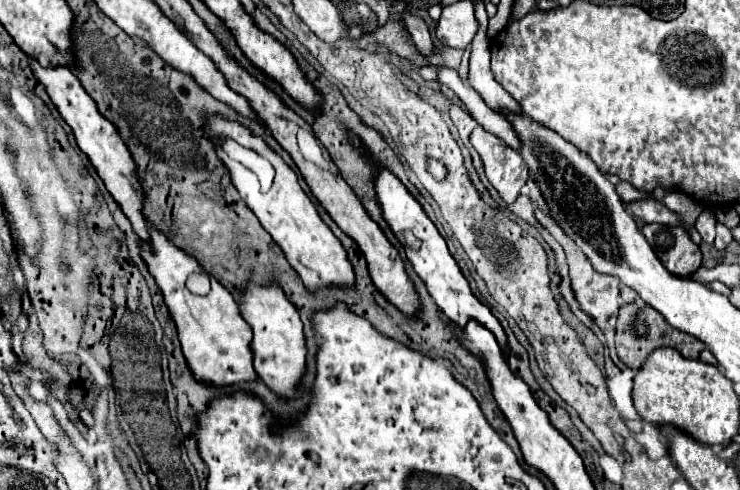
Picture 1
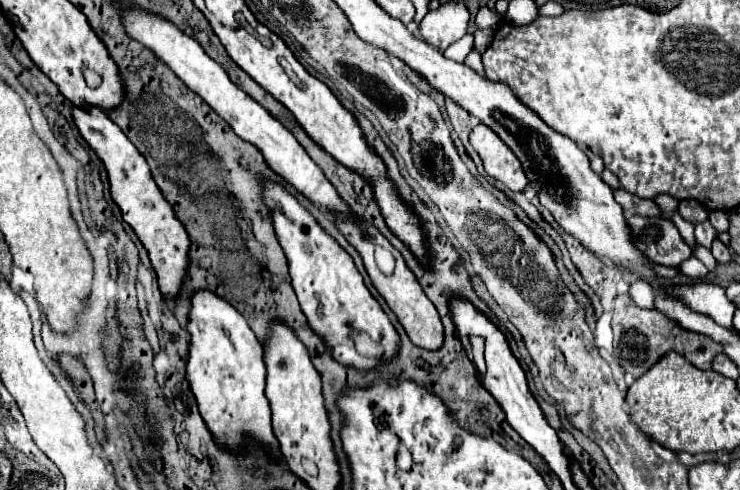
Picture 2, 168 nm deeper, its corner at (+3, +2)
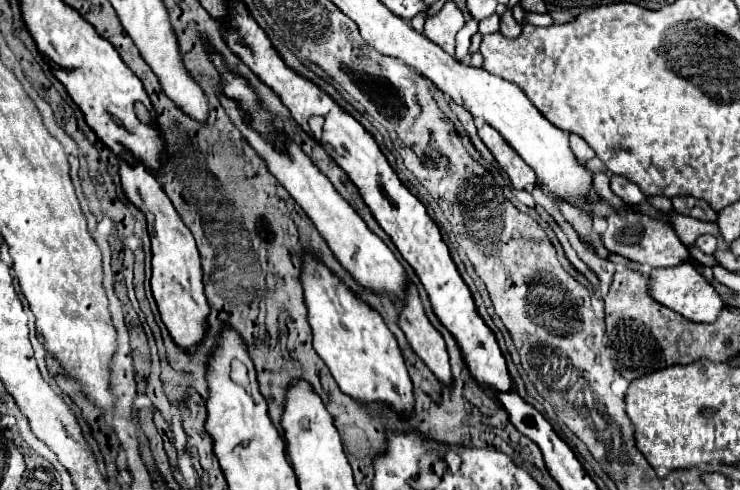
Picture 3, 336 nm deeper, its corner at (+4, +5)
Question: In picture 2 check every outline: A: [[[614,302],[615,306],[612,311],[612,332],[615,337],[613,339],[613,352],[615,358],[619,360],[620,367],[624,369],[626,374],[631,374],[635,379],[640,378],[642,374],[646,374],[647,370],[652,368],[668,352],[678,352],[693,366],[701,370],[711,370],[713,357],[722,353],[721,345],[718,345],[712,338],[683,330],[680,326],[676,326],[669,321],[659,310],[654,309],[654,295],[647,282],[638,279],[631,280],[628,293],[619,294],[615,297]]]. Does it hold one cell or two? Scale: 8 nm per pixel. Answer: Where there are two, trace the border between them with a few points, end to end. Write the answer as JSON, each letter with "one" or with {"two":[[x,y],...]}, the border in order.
{"A":{"two":[[628,292],[634,303],[641,307],[653,309]]}}

